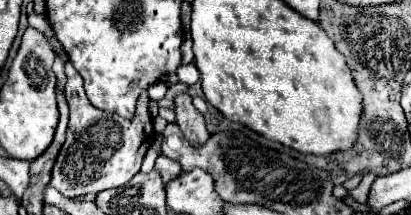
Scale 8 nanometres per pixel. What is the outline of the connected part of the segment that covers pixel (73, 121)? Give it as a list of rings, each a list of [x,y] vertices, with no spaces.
[[[68,62],[66,64],[66,100],[70,106],[70,122],[68,122],[68,134],[66,142],[60,148],[60,154],[52,168],[52,180],[50,186],[54,186],[62,196],[76,198],[84,194],[98,194],[108,188],[118,188],[132,180],[136,172],[140,172],[142,158],[150,144],[154,142],[154,128],[152,118],[148,114],[148,91],[143,91],[136,104],[136,114],[126,120],[112,112],[102,112],[96,106],[90,104],[90,100],[84,94],[82,76],[76,72],[76,68]]]

